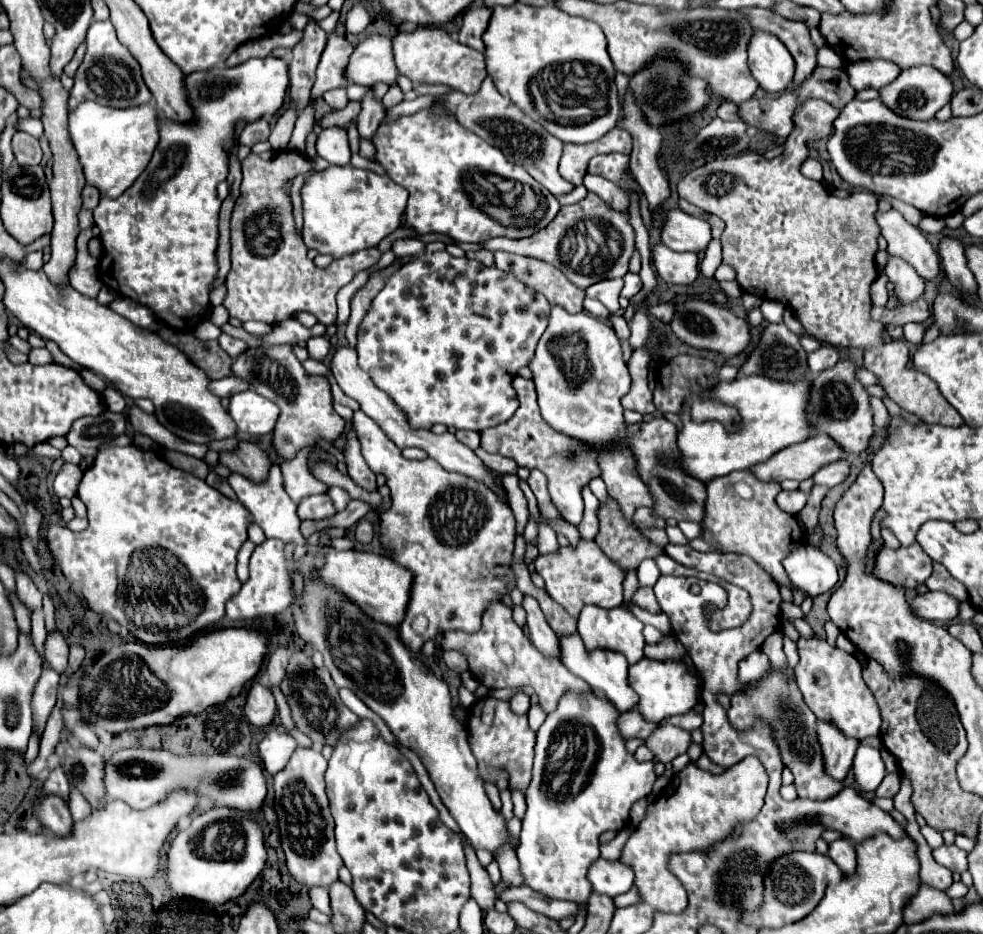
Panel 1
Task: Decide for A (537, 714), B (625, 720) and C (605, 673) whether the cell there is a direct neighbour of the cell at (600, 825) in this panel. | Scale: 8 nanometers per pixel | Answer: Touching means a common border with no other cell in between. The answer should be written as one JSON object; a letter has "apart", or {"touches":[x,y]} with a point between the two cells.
{"A":{"touches":[543,721]},"B":{"touches":[618,728]},"C":{"touches":[606,699]}}

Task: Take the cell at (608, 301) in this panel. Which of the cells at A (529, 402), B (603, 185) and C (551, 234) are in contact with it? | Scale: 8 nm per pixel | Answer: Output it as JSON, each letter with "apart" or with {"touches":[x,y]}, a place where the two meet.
{"A":"apart","B":"apart","C":{"touches":[603,279]}}

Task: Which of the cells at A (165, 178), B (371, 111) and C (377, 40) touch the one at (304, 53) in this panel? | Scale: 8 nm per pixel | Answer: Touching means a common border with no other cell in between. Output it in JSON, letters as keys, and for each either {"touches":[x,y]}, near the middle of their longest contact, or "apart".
{"A":{"touches":[288,76]},"B":"apart","C":"apart"}

